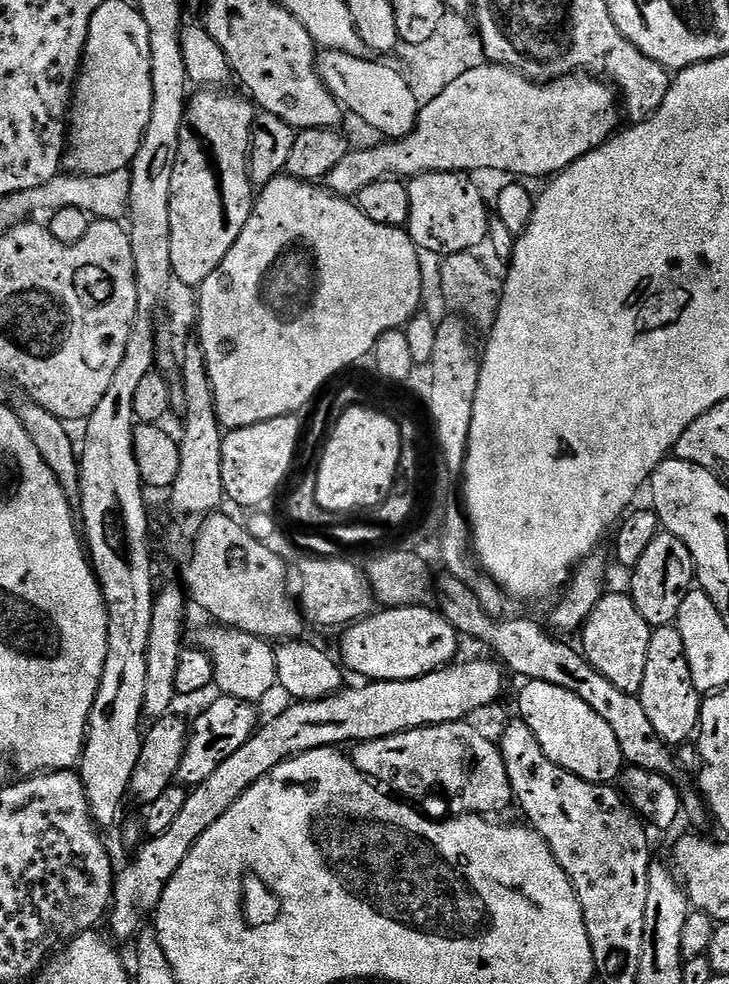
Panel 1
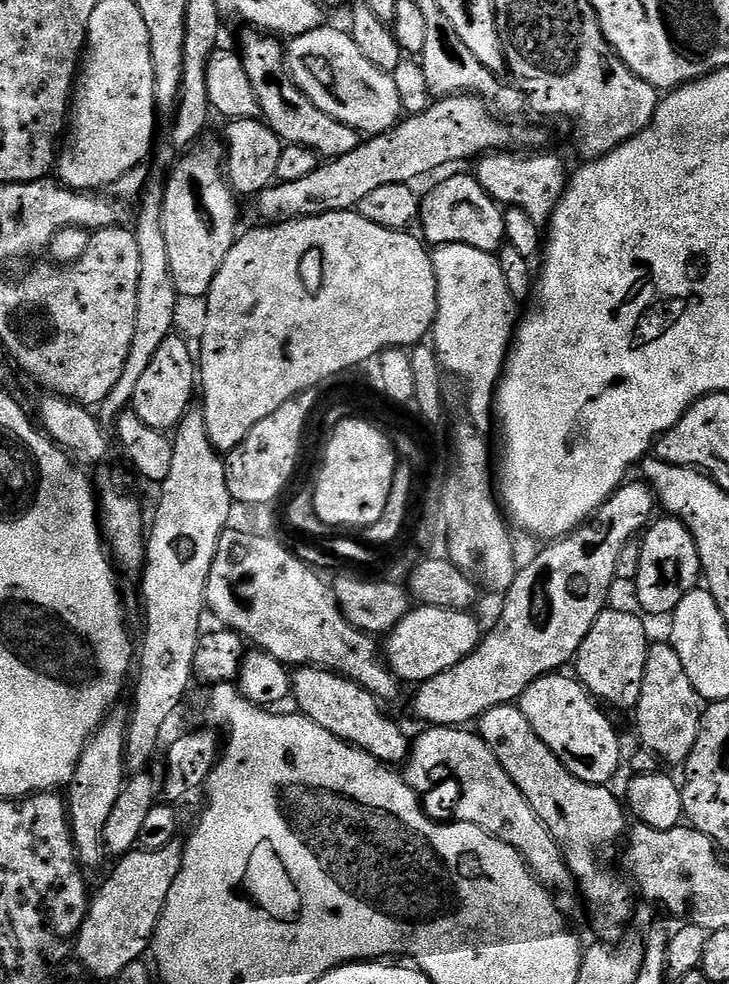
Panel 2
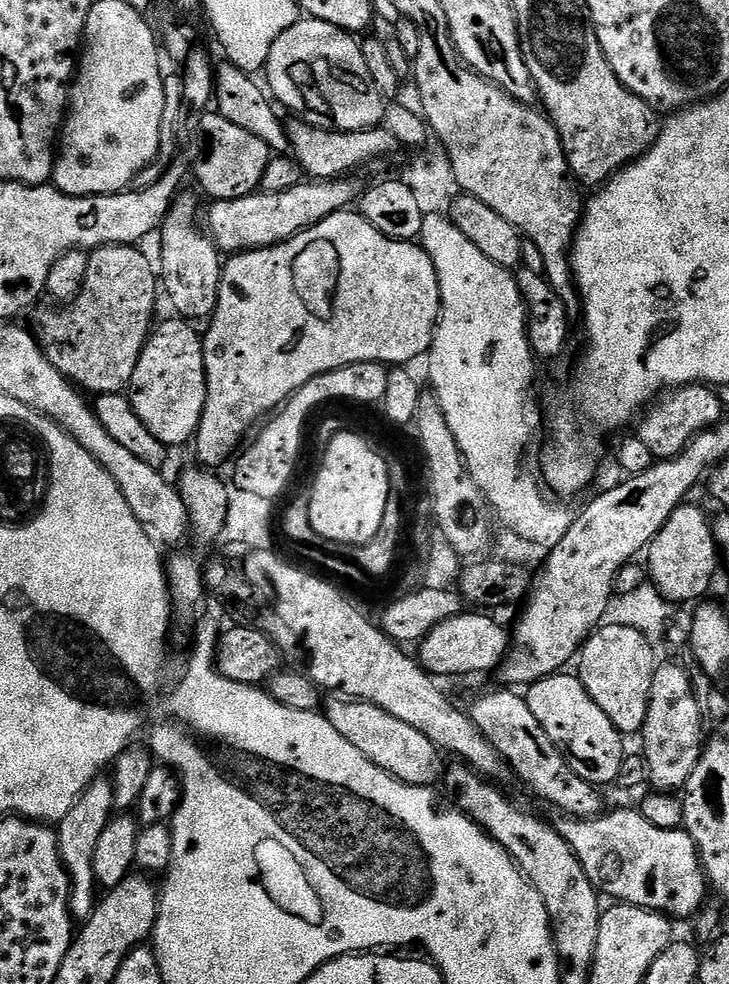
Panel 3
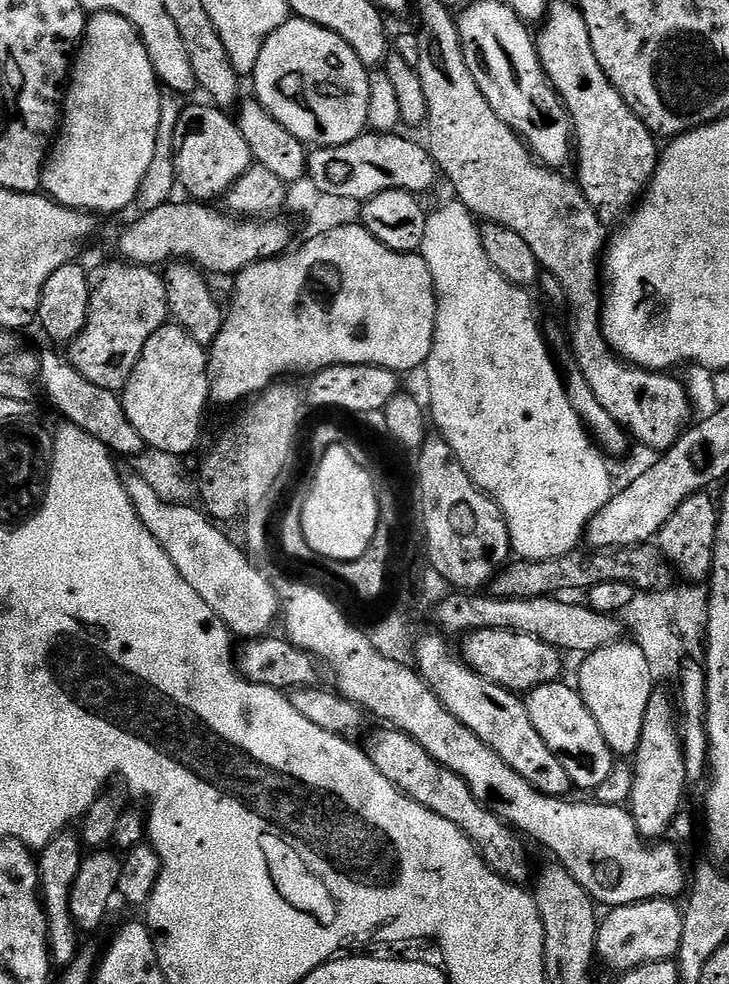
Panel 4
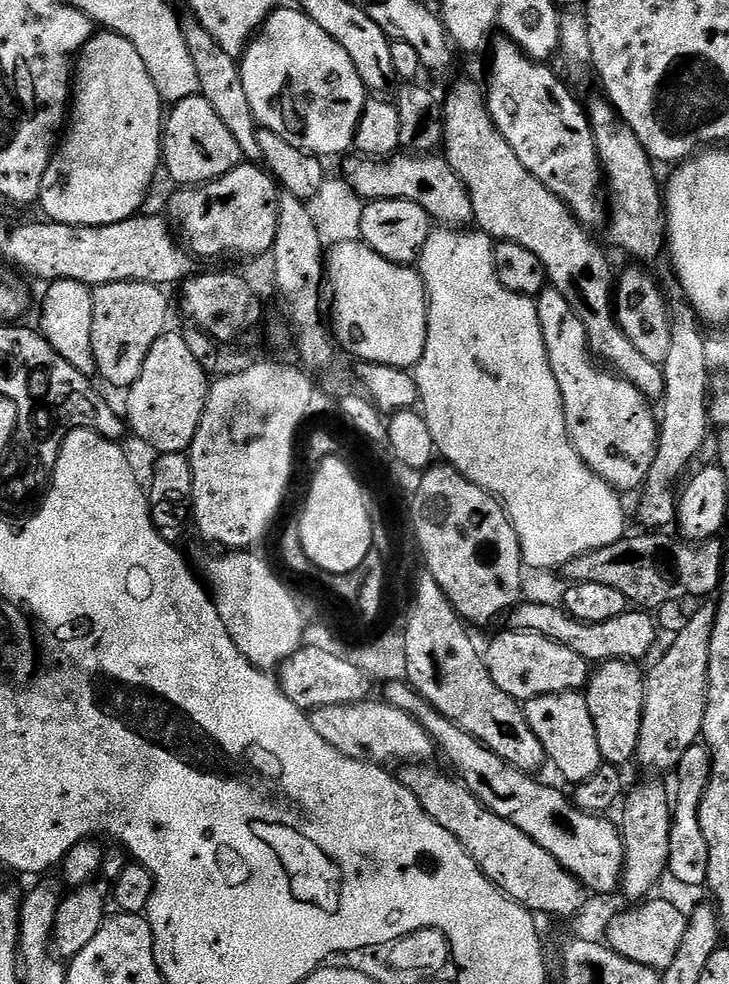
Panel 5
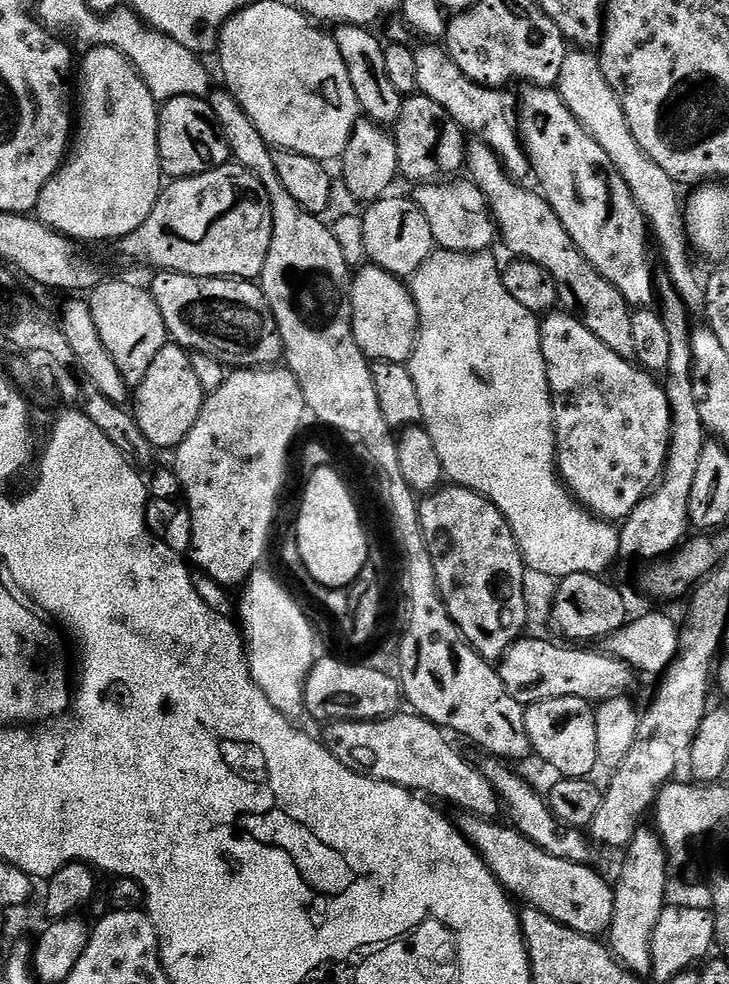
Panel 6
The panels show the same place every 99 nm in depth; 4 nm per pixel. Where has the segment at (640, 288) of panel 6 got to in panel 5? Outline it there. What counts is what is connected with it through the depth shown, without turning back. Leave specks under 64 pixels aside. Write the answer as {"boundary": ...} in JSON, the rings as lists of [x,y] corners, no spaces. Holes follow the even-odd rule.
{"boundary":[[[496,39],[490,44],[492,61],[488,64],[488,88],[486,84],[486,103],[492,121],[496,123],[502,138],[510,142],[510,150],[518,154],[518,162],[522,162],[522,166],[526,166],[526,170],[530,170],[530,174],[534,174],[534,178],[546,186],[546,190],[558,194],[580,224],[589,230],[603,229],[610,219],[610,204],[606,199],[604,167],[600,164],[585,105],[580,105],[572,97],[571,90],[548,69],[547,63],[531,60],[512,40]]]}

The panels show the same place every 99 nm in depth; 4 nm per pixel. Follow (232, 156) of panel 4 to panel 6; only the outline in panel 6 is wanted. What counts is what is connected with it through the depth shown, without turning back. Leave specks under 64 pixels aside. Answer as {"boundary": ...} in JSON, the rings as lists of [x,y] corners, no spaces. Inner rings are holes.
{"boundary":[[[179,96],[160,108],[158,126],[160,171],[172,180],[197,176],[229,163],[230,153],[226,138],[221,134],[211,103],[199,96]]]}

